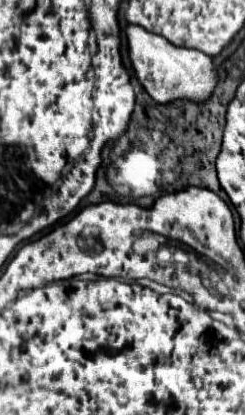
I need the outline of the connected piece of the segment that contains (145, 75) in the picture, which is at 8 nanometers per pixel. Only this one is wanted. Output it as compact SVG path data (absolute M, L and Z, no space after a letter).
M130 25L126 29L126 35L136 77L140 79L140 83L154 101L158 103L170 103L174 99L204 101L210 97L212 89L216 87L216 69L212 65L212 57L198 49L174 47L162 35L154 35L140 25Z

